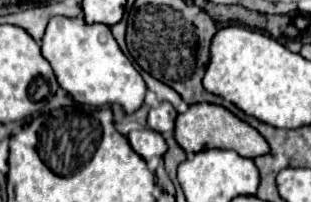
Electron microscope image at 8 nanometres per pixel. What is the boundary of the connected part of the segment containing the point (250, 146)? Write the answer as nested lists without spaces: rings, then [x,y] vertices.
[[[195,103],[185,113],[179,113],[175,119],[175,139],[187,153],[197,153],[203,149],[233,149],[243,157],[259,157],[269,153],[267,141],[259,135],[257,129],[253,129],[249,123],[235,117],[229,109],[213,103]]]

